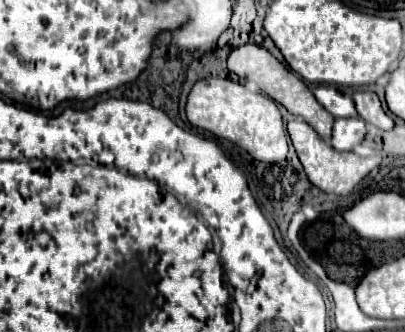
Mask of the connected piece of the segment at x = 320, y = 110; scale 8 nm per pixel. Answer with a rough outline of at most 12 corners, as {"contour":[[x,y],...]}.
{"contour":[[256,44],[234,48],[228,70],[252,80],[326,142],[334,118],[304,80]]}

